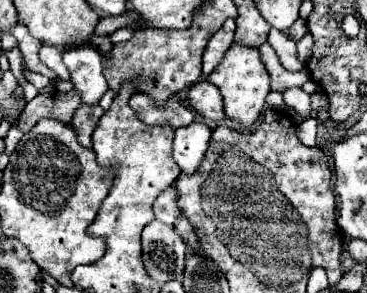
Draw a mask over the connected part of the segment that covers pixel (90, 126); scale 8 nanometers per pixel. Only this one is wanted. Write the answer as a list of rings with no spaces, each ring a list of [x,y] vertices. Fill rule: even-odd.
[[[80,104],[80,108],[76,110],[74,118],[72,118],[72,126],[78,130],[78,142],[86,148],[92,148],[92,132],[100,120],[100,116],[104,114],[102,106],[98,104]]]

